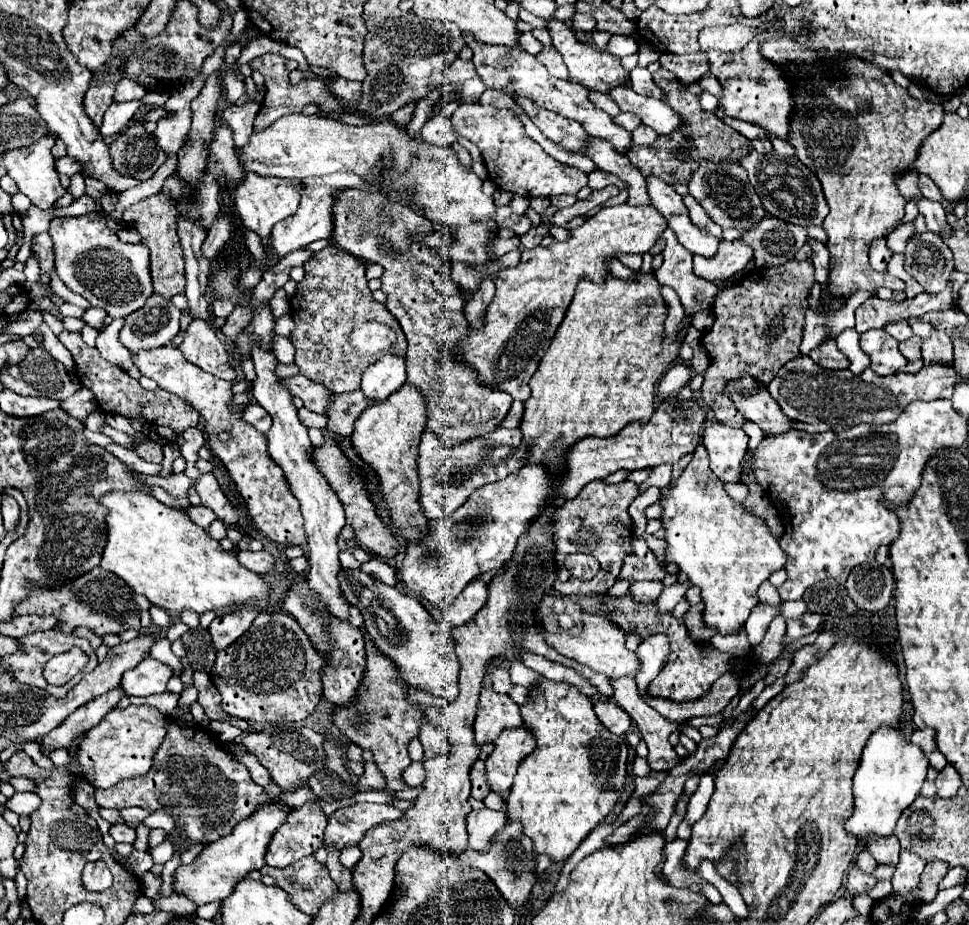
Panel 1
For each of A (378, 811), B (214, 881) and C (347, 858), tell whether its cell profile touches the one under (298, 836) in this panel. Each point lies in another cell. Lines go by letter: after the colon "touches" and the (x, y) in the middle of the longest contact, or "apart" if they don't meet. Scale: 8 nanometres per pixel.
A: touches (324, 831)
B: touches (274, 834)
C: apart

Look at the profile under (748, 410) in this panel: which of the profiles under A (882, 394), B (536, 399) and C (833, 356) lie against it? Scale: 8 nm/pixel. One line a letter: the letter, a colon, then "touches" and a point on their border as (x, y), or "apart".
A: touches (777, 403)
B: apart
C: apart

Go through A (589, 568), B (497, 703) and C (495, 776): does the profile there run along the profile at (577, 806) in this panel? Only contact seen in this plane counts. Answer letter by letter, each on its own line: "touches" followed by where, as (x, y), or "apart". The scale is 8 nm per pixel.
A: apart
B: touches (521, 714)
C: touches (524, 757)

